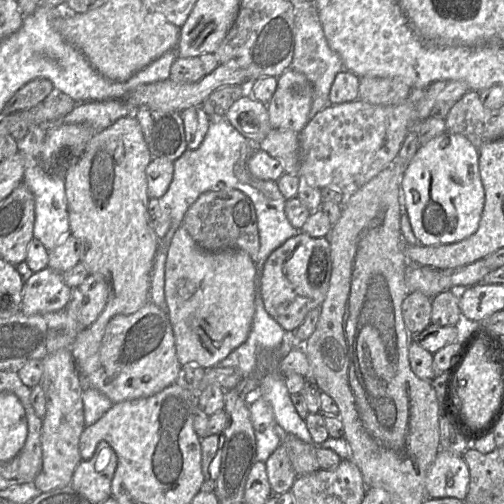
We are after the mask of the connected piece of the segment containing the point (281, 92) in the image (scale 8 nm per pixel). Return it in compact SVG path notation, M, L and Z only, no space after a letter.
M292 68L277 80L277 88L266 104L271 126L300 133L309 121L313 86L304 74Z

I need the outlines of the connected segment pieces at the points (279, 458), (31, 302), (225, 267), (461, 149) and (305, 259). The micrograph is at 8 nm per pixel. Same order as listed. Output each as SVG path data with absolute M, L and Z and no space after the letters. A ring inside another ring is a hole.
M280 444L269 456L265 465L272 494L281 495L288 492L298 476L292 467L285 446Z
M46 267L24 282L21 312L36 315L65 309L72 293L62 273Z
M184 226L178 228L167 252L164 293L175 338L176 355L182 366L193 364L204 369L216 367L247 340L255 314L255 275L256 262L246 252L239 249L206 251L197 245ZM180 279L195 284L195 292L186 300L177 293L176 286Z
M445 131L419 147L404 171L401 190L420 244L435 246L468 238L479 227L485 203L478 149L465 136Z
M304 232L286 240L264 264L260 293L267 313L286 331L295 331L309 311L323 303L332 272L331 248L326 237L311 237Z

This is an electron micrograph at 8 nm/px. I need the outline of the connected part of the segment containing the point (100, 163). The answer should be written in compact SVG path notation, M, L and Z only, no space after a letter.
M132 114L96 132L64 179L69 233L79 242L80 263L90 275L103 277L109 288L104 310L89 327L80 330L70 348L81 377L96 369L109 321L116 315L134 314L150 301L151 271L158 250L148 213L146 168L152 158Z

